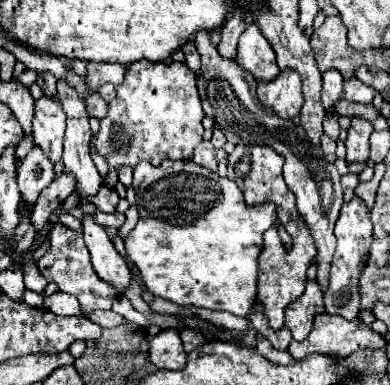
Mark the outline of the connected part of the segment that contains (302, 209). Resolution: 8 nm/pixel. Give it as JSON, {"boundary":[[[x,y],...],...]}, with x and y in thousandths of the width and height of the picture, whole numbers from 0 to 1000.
{"boundary":[[[508,78],[497,94],[503,130],[513,135],[513,182],[503,192],[503,223],[513,239],[523,296],[549,312],[549,327],[564,332],[585,369],[595,374],[682,374],[703,384],[718,405],[728,405],[728,468],[738,488],[759,509],[764,551],[779,561],[795,608],[810,629],[815,660],[805,681],[815,686],[815,732],[826,753],[836,753],[841,738],[841,706],[851,660],[862,644],[862,613],[856,613],[856,582],[867,571],[872,540],[882,530],[877,519],[877,483],[872,483],[872,452],[856,426],[831,416],[831,400],[821,379],[800,374],[779,343],[774,327],[759,327],[749,312],[723,312],[703,296],[687,275],[677,275],[656,249],[656,208],[641,187],[631,187],[621,171],[610,171],[605,156],[569,151],[559,140],[559,125],[538,109],[538,88],[528,78]]]}

